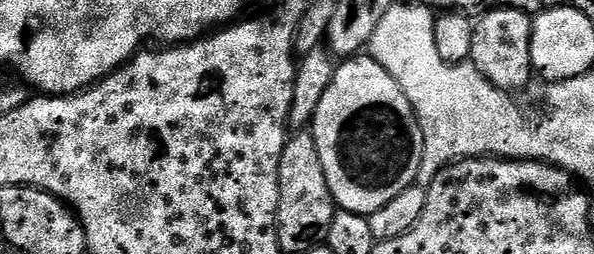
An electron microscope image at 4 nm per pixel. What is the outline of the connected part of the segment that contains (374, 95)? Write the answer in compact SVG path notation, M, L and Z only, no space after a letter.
M355 56L343 61L335 69L332 84L328 84L328 92L324 92L324 100L320 100L320 108L316 108L316 112L314 113L312 133L316 140L316 152L320 152L320 164L324 164L324 177L328 180L328 188L332 192L334 205L338 210L347 210L350 213L369 216L372 212L376 212L376 208L384 208L384 204L388 204L388 200L394 199L399 192L404 192L404 188L417 183L422 149L424 148L424 136L418 123L418 117L408 100L408 96L404 96L400 84L396 84L396 80L392 80L389 72L375 58Z

